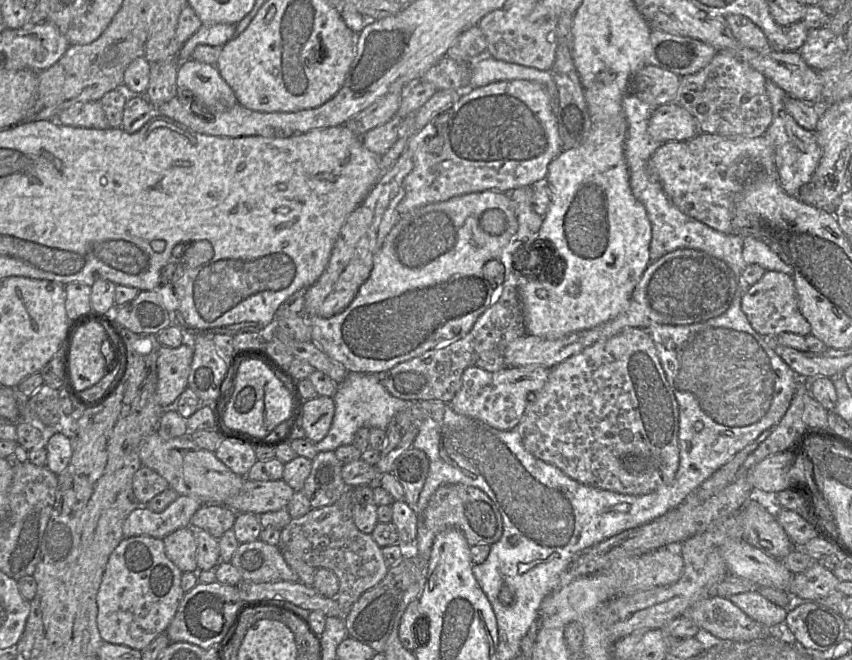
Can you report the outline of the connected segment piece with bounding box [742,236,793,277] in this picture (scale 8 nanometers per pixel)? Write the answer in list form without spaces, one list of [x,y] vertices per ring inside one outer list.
[[[743,237],[742,256],[746,264],[758,264],[766,271],[783,272],[792,277],[793,269],[784,263],[763,242],[751,237]]]

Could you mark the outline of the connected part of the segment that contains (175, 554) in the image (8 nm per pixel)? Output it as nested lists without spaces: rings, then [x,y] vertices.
[[[191,526],[169,534],[163,543],[167,557],[182,573],[194,572],[198,576],[197,544]]]

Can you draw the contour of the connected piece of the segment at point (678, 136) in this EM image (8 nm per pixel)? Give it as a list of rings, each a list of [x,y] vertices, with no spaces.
[[[675,102],[654,109],[648,130],[659,143],[688,140],[701,132],[691,113]]]

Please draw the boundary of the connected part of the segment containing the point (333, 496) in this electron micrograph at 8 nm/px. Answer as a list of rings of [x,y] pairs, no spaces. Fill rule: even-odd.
[[[334,451],[319,452],[312,461],[312,470],[302,492],[312,508],[321,508],[335,503],[347,489],[342,478],[343,463]]]

